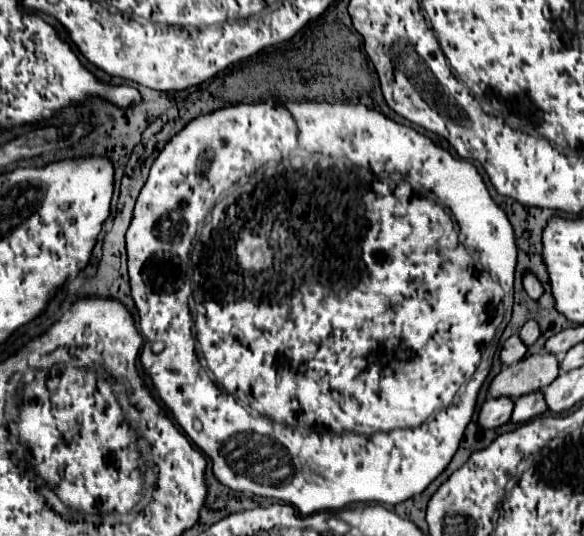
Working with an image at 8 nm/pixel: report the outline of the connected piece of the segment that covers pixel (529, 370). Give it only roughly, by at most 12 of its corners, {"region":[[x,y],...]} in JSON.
{"region":[[529,354],[497,374],[491,396],[519,398],[549,386],[561,360]]}

